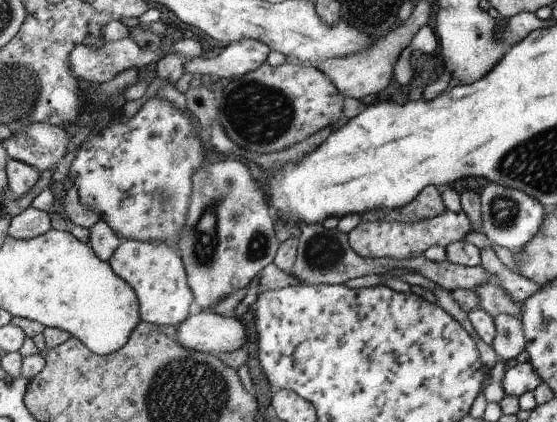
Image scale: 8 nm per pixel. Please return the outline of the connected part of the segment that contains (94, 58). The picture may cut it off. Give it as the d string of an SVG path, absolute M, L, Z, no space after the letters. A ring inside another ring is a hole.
M126 37L126 39L118 39L118 41L109 41L100 49L92 47L90 43L78 43L70 51L68 60L70 61L70 71L73 74L76 74L76 76L89 84L100 84L112 80L117 74L130 67L137 66L139 68L156 62L168 52L166 50L162 51L158 45L150 48L141 47L133 42L130 37Z

